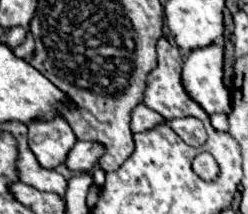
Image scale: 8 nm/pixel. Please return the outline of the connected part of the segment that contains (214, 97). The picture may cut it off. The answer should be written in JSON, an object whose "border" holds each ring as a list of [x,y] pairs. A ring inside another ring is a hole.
{"border":[[[218,44],[192,50],[182,68],[182,84],[208,114],[230,114],[232,100],[224,86],[224,50]]]}

